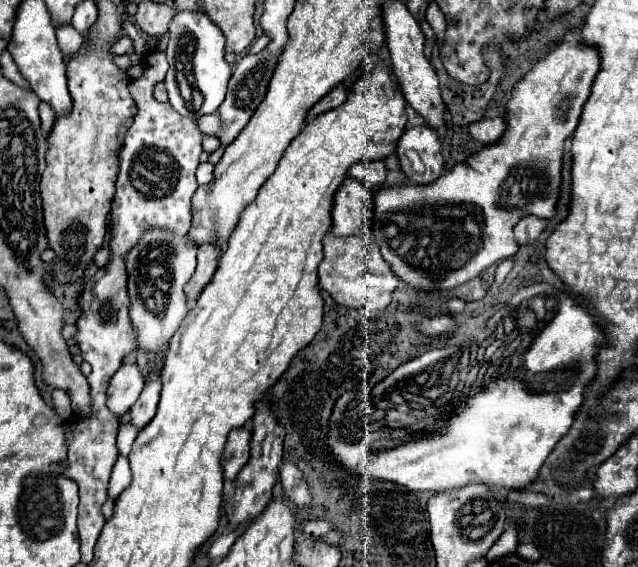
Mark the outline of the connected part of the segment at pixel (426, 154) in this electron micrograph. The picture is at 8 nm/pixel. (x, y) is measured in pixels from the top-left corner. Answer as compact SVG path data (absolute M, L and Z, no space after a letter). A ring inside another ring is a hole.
M429 125L413 127L403 133L403 137L397 143L397 155L401 159L401 169L407 173L407 177L419 185L433 183L441 171L443 171L443 155L441 155L441 139L437 131L433 131ZM415 149L421 155L421 161L425 165L425 173L415 173L411 167L411 161L407 159L405 151Z

